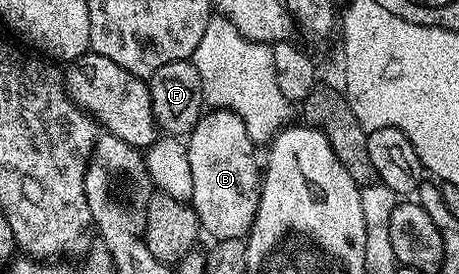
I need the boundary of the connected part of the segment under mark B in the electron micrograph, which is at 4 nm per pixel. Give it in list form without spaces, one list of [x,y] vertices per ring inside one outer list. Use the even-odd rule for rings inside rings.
[[[210,109],[202,113],[201,118],[187,135],[187,149],[191,164],[191,177],[194,185],[191,205],[202,231],[210,234],[210,239],[245,238],[251,224],[255,220],[255,212],[259,208],[261,195],[262,171],[259,162],[253,159],[255,144],[247,136],[247,128],[243,128],[243,120],[230,110]]]

